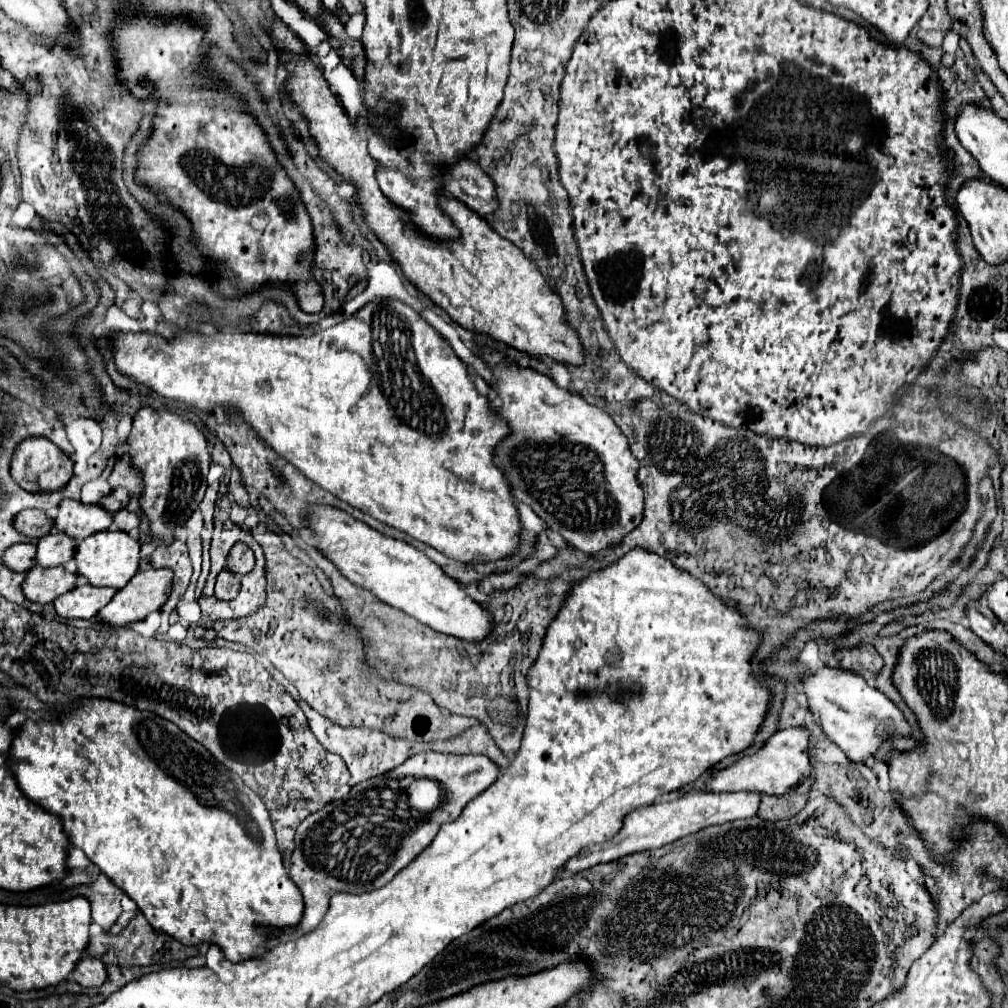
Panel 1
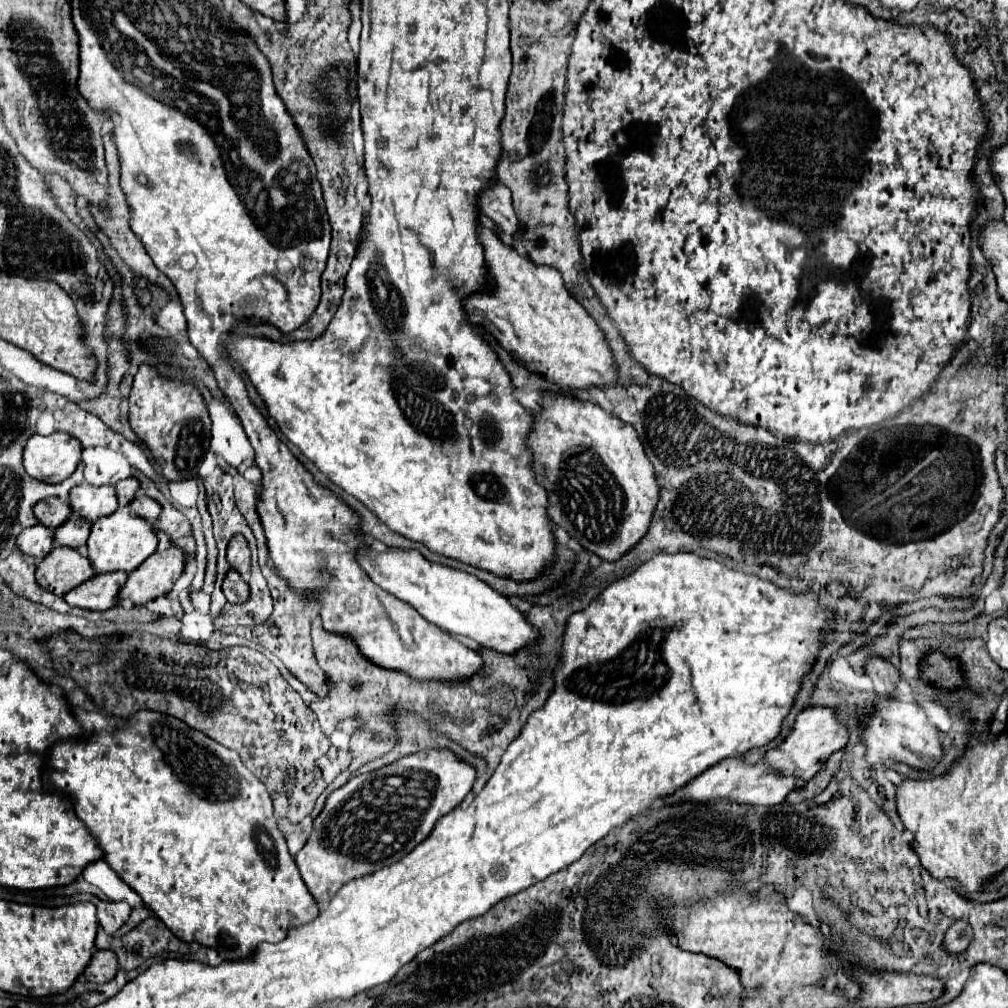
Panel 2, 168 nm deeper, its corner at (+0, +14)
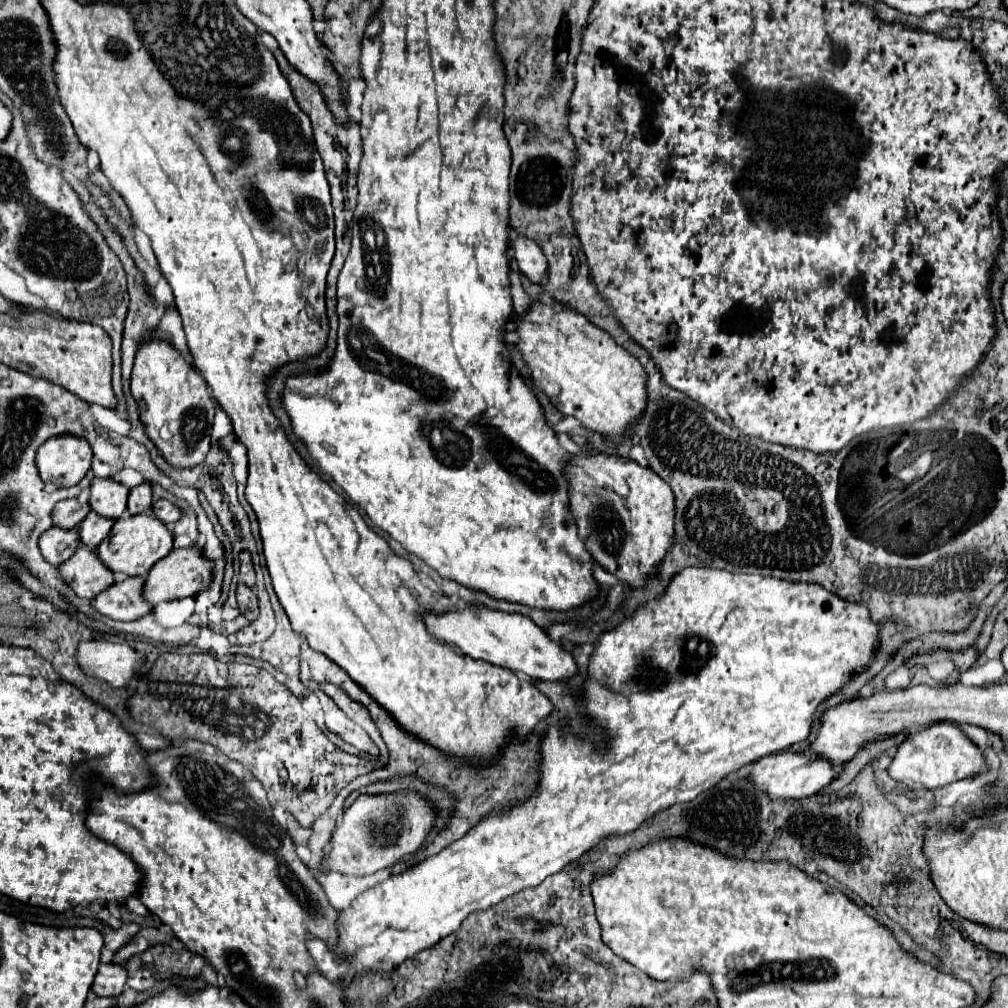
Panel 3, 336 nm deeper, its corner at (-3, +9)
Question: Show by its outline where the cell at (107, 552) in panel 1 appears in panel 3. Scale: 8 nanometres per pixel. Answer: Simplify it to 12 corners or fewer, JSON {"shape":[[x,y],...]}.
{"shape":[[154,514],[114,522],[98,558],[116,578],[146,576],[172,550]]}

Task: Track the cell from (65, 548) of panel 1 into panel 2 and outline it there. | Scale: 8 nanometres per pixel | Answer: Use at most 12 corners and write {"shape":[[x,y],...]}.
{"shape":[[69,517],[55,529],[55,543],[77,549],[87,543],[91,521]]}

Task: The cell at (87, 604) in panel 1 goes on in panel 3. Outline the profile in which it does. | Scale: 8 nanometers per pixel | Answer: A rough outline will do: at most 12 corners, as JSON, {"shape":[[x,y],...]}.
{"shape":[[144,578],[114,582],[92,600],[112,620],[130,622],[152,610]]}

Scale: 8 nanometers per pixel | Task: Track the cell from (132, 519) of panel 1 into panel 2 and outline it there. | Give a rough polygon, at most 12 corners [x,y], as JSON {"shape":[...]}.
{"shape":[[135,499],[133,511],[157,521],[161,505],[155,499]]}

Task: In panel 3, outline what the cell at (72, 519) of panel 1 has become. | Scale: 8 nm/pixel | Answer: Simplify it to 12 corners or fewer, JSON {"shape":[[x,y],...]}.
{"shape":[[92,480],[88,504],[118,520],[126,510],[128,486]]}

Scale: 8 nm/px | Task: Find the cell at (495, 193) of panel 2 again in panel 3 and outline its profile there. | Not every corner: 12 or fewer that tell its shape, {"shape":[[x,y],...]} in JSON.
{"shape":[[514,232],[512,248],[520,270],[546,284],[546,256],[524,234]]}

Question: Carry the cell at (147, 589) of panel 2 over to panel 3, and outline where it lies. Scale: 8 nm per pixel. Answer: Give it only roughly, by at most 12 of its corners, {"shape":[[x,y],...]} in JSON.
{"shape":[[194,546],[152,566],[146,602],[194,596],[212,580]]}

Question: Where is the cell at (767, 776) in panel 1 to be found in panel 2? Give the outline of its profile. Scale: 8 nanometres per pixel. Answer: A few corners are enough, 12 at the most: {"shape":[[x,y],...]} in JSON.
{"shape":[[835,709],[799,713],[763,761],[809,781],[849,741]]}

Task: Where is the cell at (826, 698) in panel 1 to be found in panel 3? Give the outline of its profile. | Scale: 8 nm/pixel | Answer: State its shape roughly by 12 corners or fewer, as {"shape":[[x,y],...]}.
{"shape":[[932,722],[896,748],[888,774],[942,788],[982,774],[960,726]]}

